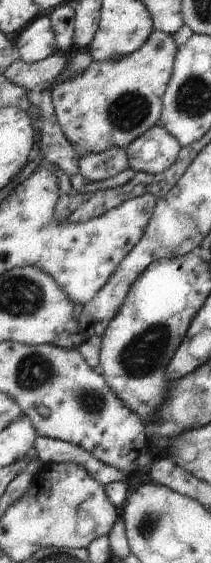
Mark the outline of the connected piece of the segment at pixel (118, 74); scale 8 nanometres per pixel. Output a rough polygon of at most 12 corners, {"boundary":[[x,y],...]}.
{"boundary":[[178,46],[91,61],[52,86],[79,158],[159,124]]}

